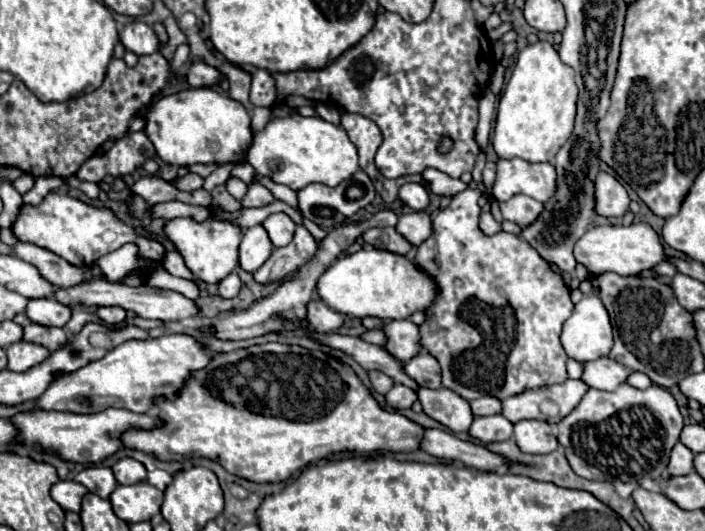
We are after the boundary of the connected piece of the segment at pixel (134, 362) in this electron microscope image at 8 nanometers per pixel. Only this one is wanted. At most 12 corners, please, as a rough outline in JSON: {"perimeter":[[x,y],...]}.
{"perimeter":[[190,335],[126,341],[60,373],[44,411],[146,413],[210,359]]}

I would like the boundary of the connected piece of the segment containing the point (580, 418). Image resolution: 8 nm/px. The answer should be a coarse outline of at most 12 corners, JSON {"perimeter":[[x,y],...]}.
{"perimeter":[[658,385],[588,389],[554,425],[592,481],[664,475],[684,419]]}

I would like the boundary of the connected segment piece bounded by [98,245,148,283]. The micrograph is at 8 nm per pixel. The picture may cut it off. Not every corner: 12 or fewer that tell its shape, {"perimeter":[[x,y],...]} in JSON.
{"perimeter":[[136,245],[98,261],[106,281],[120,283],[134,269],[148,269]]}

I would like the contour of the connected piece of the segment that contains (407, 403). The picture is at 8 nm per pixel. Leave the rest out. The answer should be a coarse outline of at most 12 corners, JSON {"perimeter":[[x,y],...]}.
{"perimeter":[[394,385],[386,393],[392,409],[410,409],[416,393],[404,385]]}

